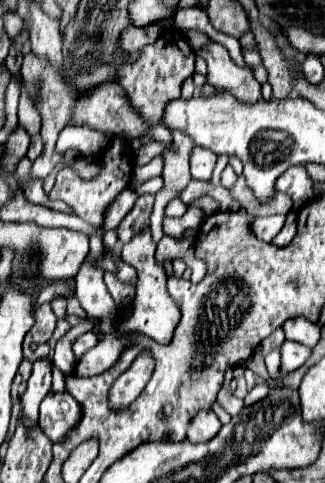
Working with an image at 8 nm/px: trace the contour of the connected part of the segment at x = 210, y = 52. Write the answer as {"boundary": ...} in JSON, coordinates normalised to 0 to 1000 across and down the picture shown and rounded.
{"boundary":[[[649,87],[637,99],[612,104],[612,112],[637,128],[637,174],[668,186],[698,186],[763,215],[803,205],[803,174],[778,161],[772,145],[729,137],[680,91]]]}

